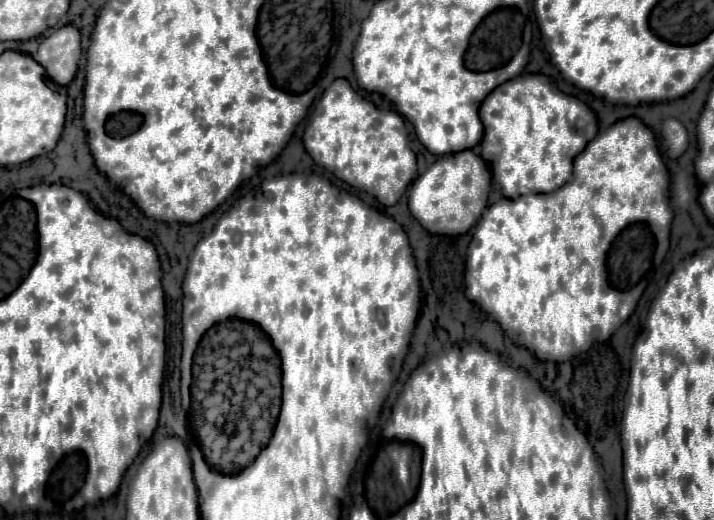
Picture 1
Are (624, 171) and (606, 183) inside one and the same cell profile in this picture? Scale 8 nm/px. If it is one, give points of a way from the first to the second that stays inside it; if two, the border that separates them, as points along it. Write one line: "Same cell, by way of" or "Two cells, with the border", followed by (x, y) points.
Same cell, by way of (619, 179)

